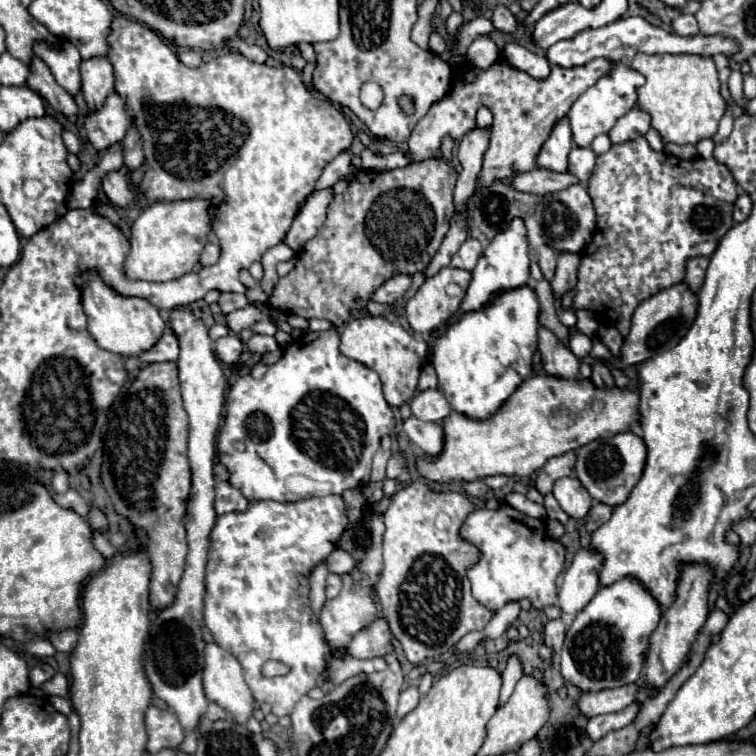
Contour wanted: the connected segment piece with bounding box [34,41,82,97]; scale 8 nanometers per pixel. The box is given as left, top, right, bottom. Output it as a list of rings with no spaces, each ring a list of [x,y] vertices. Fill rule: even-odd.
[[[36,41],[34,55],[38,55],[50,67],[50,71],[60,87],[64,87],[72,97],[78,95],[82,57],[72,43],[62,41],[60,49],[56,49],[48,41]]]

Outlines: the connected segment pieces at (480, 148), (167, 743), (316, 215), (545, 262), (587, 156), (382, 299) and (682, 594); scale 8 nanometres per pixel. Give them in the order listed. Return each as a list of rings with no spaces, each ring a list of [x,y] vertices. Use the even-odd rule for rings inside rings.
[[[474,127],[472,131],[468,131],[460,145],[458,145],[458,161],[462,165],[462,173],[458,177],[456,189],[454,189],[454,203],[456,209],[462,209],[462,205],[466,203],[466,199],[470,197],[470,193],[474,193],[474,185],[476,185],[476,177],[482,169],[482,157],[488,149],[488,141],[490,141],[490,127]]]
[[[150,705],[146,711],[146,733],[148,753],[158,753],[162,749],[178,749],[184,741],[184,727],[172,711],[160,711]]]
[[[332,187],[312,191],[306,197],[306,203],[298,209],[298,213],[294,215],[292,227],[284,235],[284,243],[294,253],[298,253],[304,247],[304,243],[310,241],[318,233],[318,229],[324,225],[326,211],[328,211],[328,205],[332,203],[332,199],[334,199]]]
[[[540,245],[538,247],[538,265],[540,265],[540,271],[542,271],[542,275],[544,275],[546,281],[554,279],[556,261],[558,261],[558,255],[548,245]]]
[[[574,147],[570,151],[570,165],[568,165],[568,173],[576,175],[580,179],[580,183],[586,187],[590,173],[594,169],[596,163],[596,153],[592,149],[578,149]]]
[[[400,273],[400,275],[394,275],[390,281],[386,281],[376,293],[374,293],[374,301],[378,303],[384,303],[384,305],[392,305],[396,301],[400,301],[404,297],[404,293],[410,289],[412,285],[412,275],[408,273]]]
[[[688,565],[682,571],[682,577],[678,581],[678,591],[676,591],[676,601],[670,609],[662,611],[662,619],[658,629],[650,635],[650,649],[646,655],[646,665],[644,665],[644,683],[652,689],[662,689],[666,685],[666,681],[670,679],[670,675],[674,675],[688,651],[690,645],[694,643],[700,627],[704,625],[706,617],[708,617],[708,589],[710,589],[710,573],[706,567],[702,565]]]

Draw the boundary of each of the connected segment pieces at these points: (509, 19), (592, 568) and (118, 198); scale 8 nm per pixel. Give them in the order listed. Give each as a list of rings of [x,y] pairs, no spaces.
[[[496,5],[496,9],[494,9],[494,15],[492,15],[492,23],[494,23],[494,27],[498,29],[498,31],[504,31],[504,33],[512,33],[514,29],[516,29],[516,25],[518,25],[518,21],[514,19],[514,15],[508,11],[508,7],[506,5]]]
[[[584,547],[574,555],[572,565],[566,569],[560,587],[562,613],[576,615],[600,589],[600,569],[604,555],[592,547]]]
[[[118,171],[106,173],[102,179],[102,189],[108,195],[112,205],[120,205],[120,207],[132,207],[134,201],[134,193],[132,187],[128,183],[128,177],[120,175]]]

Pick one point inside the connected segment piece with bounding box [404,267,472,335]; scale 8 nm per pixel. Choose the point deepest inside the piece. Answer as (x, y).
(431, 305)

